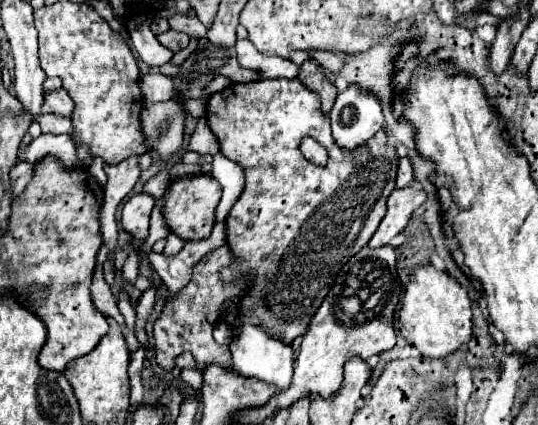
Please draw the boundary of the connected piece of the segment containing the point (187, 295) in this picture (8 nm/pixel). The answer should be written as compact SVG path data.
M221 245L213 251L209 251L195 267L191 281L179 289L175 295L165 287L161 281L159 285L159 297L165 301L161 317L155 321L153 333L155 333L155 353L157 363L165 371L173 371L175 357L189 351L193 353L197 361L197 369L203 373L209 365L221 365L225 369L231 369L231 353L227 345L217 345L213 339L213 325L219 319L219 307L225 301L225 283L219 277L219 269L233 263L233 255L227 245Z

